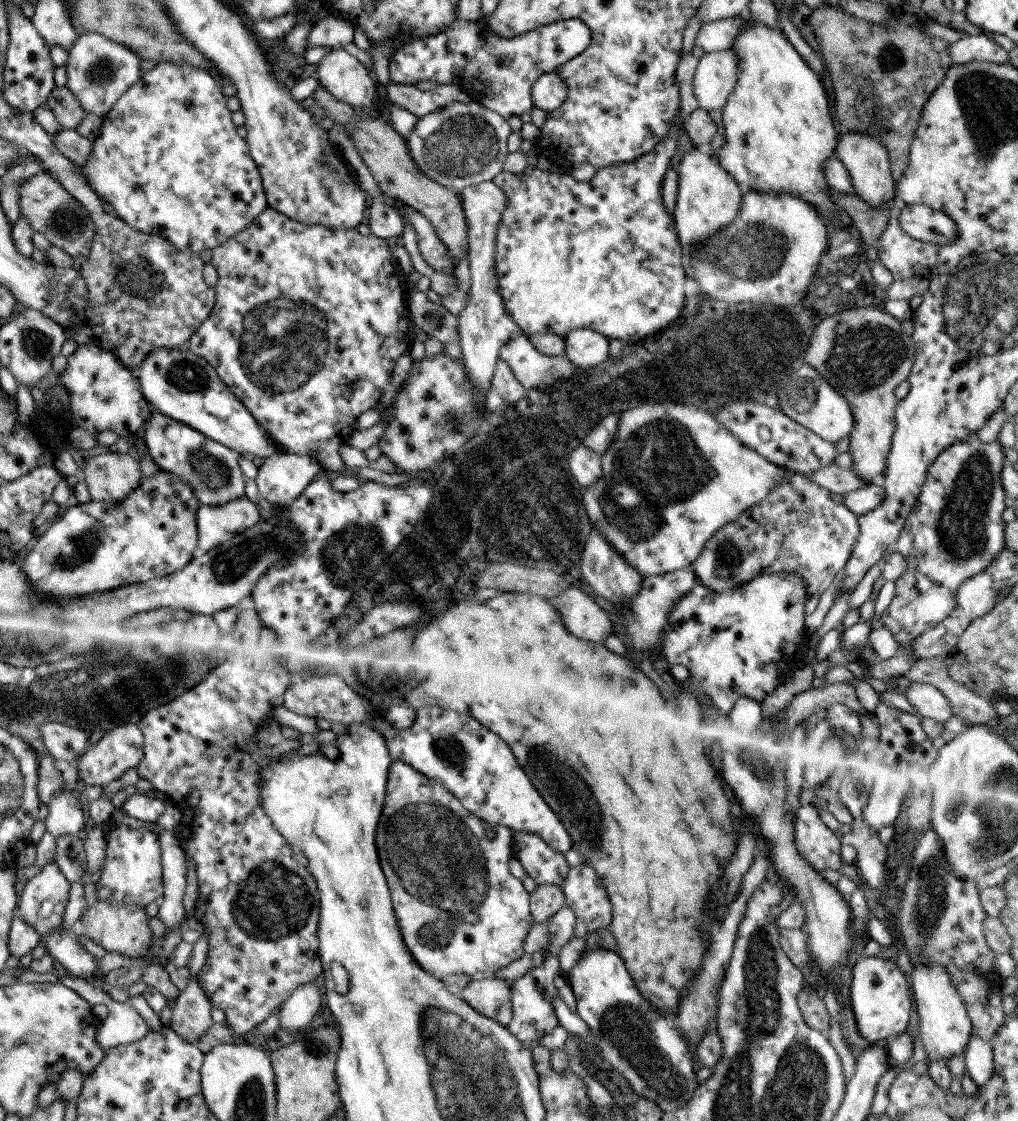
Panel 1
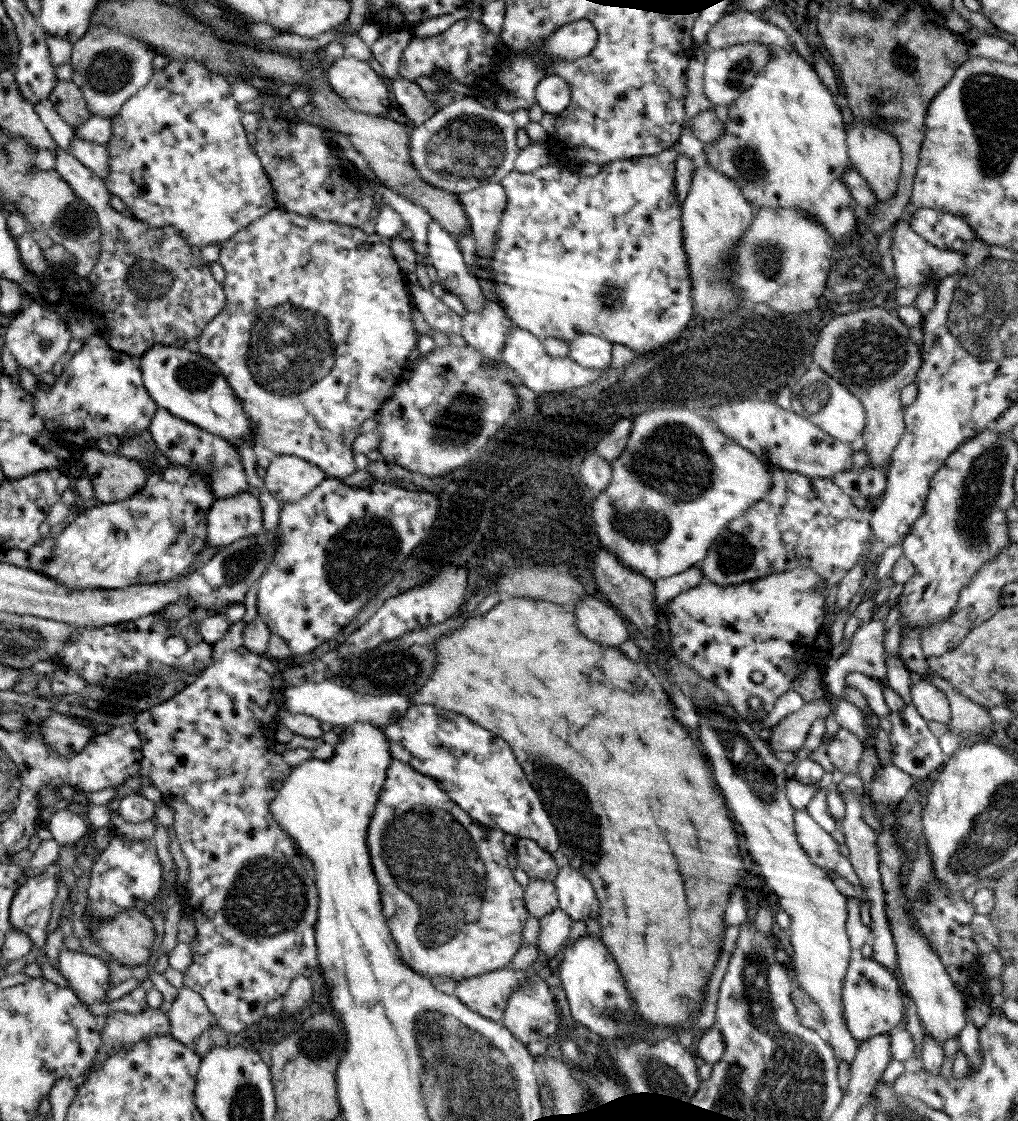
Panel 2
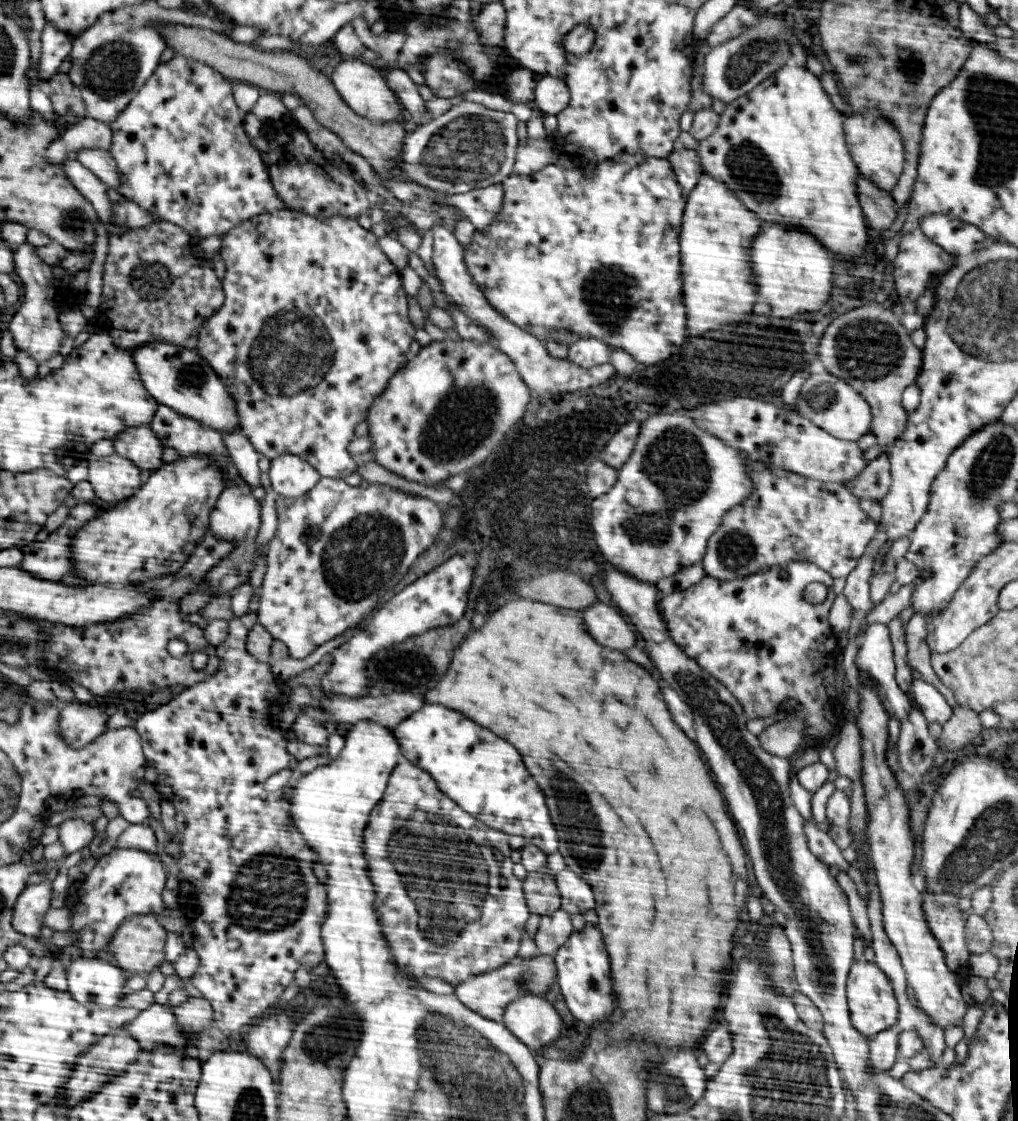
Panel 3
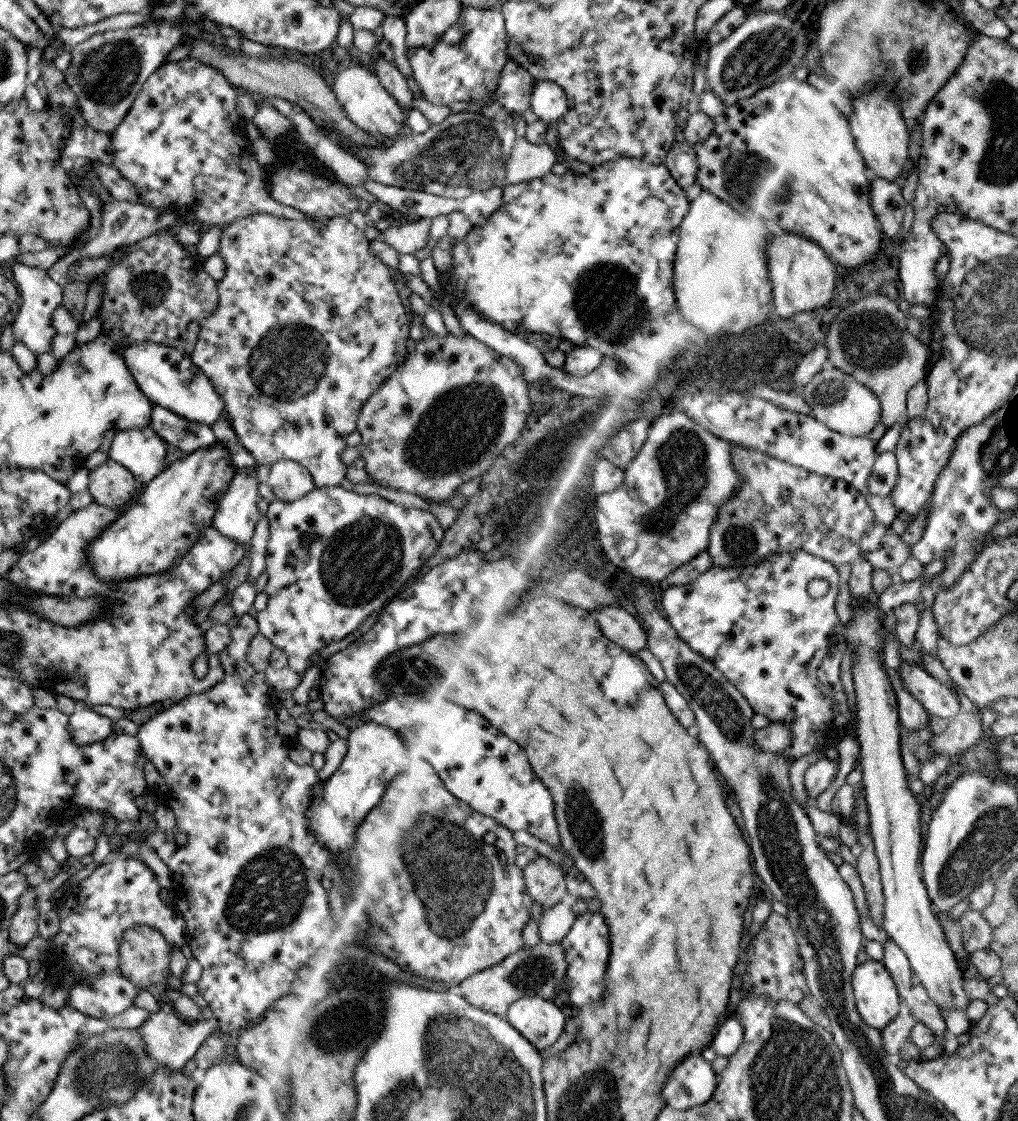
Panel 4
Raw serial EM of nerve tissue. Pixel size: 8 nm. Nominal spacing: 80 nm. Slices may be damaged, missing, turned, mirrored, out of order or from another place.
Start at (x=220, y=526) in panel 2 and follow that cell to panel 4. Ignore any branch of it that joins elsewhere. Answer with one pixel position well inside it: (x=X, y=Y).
(x=237, y=514)

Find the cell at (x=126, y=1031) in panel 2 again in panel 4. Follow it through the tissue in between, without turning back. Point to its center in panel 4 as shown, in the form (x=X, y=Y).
(x=173, y=1043)

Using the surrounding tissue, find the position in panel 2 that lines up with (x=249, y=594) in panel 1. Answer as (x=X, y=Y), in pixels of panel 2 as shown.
(x=256, y=595)

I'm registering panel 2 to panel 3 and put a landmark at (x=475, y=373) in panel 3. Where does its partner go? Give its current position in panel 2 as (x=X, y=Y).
(x=475, y=373)

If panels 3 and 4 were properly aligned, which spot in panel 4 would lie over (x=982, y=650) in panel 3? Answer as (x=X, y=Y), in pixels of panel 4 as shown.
(x=985, y=645)

